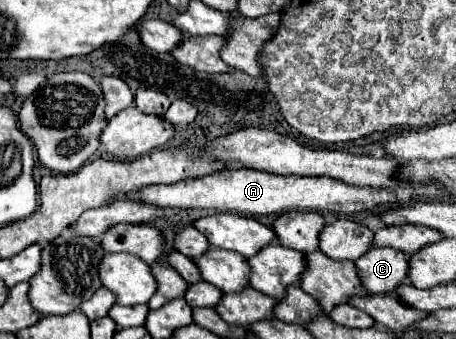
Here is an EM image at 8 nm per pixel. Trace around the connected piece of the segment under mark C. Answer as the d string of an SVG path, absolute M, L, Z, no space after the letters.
M370 247L366 255L358 257L356 271L362 287L376 293L394 293L394 289L406 279L408 259L402 251L390 247Z

